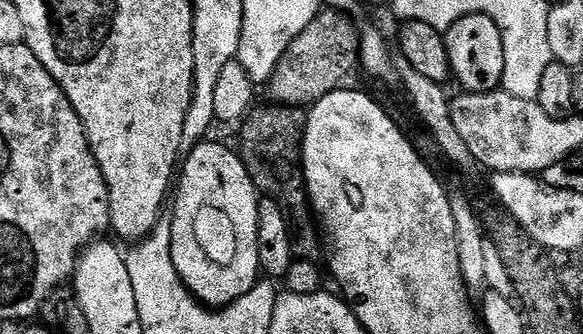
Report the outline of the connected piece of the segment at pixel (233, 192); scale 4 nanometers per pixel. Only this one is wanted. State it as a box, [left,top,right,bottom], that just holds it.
[169,141,261,309]

